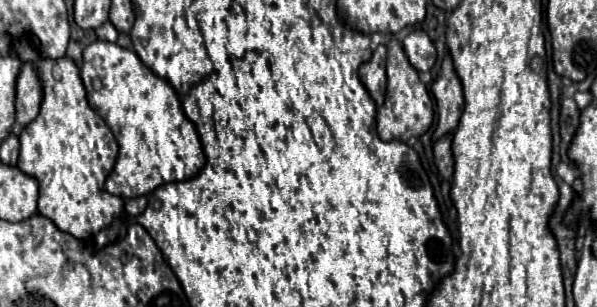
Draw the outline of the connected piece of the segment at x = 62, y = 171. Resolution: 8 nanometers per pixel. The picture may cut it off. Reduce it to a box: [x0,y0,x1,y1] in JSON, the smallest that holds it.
[17,52,125,240]

